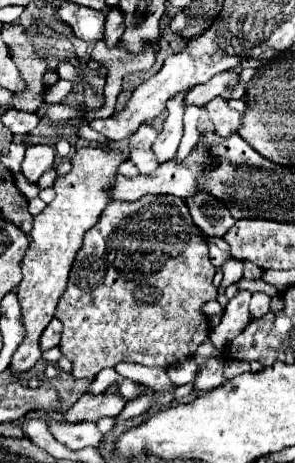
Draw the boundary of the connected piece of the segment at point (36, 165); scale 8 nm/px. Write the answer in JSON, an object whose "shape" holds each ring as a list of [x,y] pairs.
{"shape":[[[31,145],[27,147],[21,173],[35,183],[47,169],[53,167],[53,159],[55,159],[55,151],[49,145]]]}

